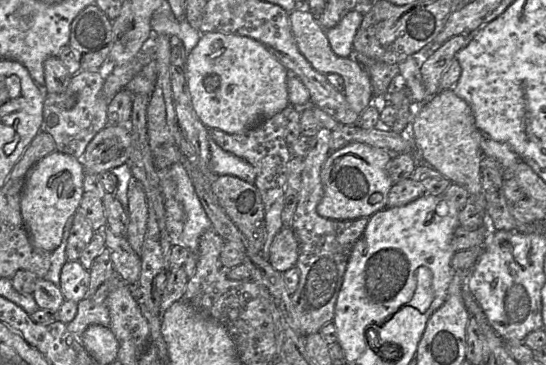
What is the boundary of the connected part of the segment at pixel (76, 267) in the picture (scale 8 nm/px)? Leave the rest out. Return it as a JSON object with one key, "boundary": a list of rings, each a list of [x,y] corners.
{"boundary":[[[67,260],[63,265],[59,288],[65,300],[76,303],[87,297],[90,287],[90,271],[79,260]]]}

